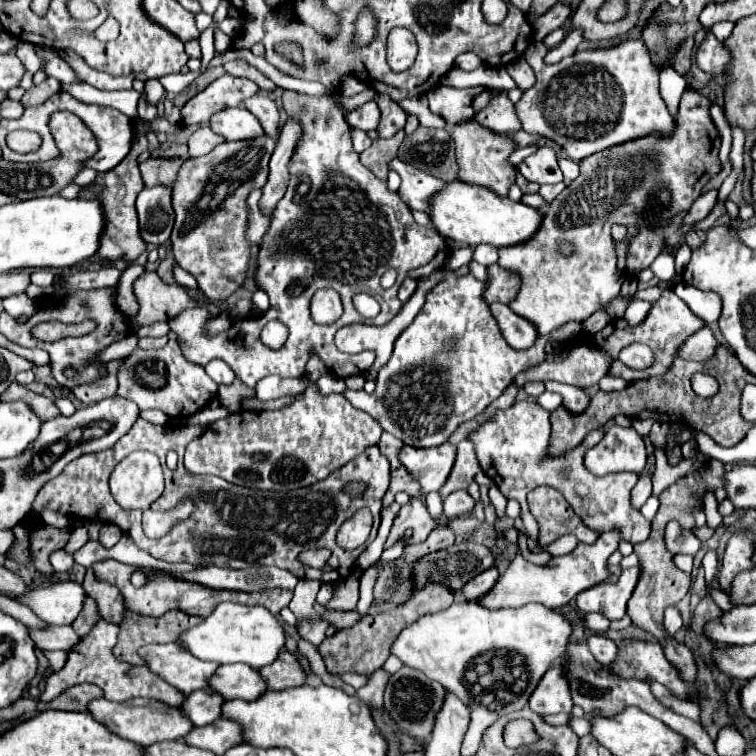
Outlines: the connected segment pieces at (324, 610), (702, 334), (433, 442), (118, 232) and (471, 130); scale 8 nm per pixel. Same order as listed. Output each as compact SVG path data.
M315 602L315 610L321 614L323 620L327 620L329 624L335 624L337 630L349 628L355 622L359 622L359 618L361 618L361 614L357 610L347 610L347 612L345 610L329 610L327 606L323 606L319 602Z
M709 328L699 330L697 334L693 334L679 350L679 356L685 360L695 360L695 362L707 362L713 358L715 350L717 350L719 342L715 340L715 336L711 334Z
M449 270L449 278L443 278L429 294L425 296L425 304L415 316L413 324L397 338L395 350L389 358L389 362L379 370L377 374L377 388L373 394L367 394L365 390L345 390L345 398L357 408L373 416L385 432L397 436L409 446L439 446L449 440L449 436L455 432L455 428L467 420L473 420L479 416L493 400L501 396L501 392L509 386L509 382L521 372L535 364L541 364L545 360L545 344L551 340L567 342L569 334L571 338L581 332L581 324L565 324L559 332L553 332L547 338L539 338L533 348L527 350L515 350L511 348L505 338L499 332L499 326L489 312L489 304L483 300L485 282L477 280L473 274L457 276L453 270Z
M145 134L137 136L133 142L133 150L129 152L129 158L125 158L125 162L121 162L121 166L115 166L113 170L99 174L97 176L97 184L105 186L105 190L101 194L93 194L89 188L85 188L81 192L79 198L99 198L105 206L105 216L107 216L107 228L101 236L101 246L99 246L99 256L101 258L113 258L113 260L125 260L125 262L135 262L147 248L145 240L139 234L139 222L137 222L137 210L135 210L135 200L137 194L145 188L141 172L139 172L139 162L137 156L147 150L147 138Z
M471 118L469 122L457 122L457 126L445 126L445 130L455 140L457 164L459 164L457 178L465 184L485 186L505 198L509 194L509 188L515 184L515 176L517 176L517 166L509 162L509 156L517 148L515 140L509 138L507 134L497 134L497 132L481 126L475 118Z

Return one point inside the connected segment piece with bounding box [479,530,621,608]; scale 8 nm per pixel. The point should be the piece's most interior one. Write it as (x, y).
(554, 584)

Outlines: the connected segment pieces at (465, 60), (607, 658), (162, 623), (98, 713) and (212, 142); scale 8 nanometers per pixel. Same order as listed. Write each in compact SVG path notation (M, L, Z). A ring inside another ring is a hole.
M463 52L463 54L459 54L459 56L455 58L455 66L461 68L461 70L475 70L475 68L479 68L481 64L483 64L483 62L481 62L479 56L473 54L473 52Z
M589 636L587 638L587 646L589 646L589 652L601 664L609 664L615 658L615 654L617 654L615 642L609 640L609 638L605 638L605 636Z
M169 610L161 618L141 616L135 612L127 612L119 632L119 642L113 648L113 654L129 664L145 664L145 660L137 654L137 650L145 644L165 644L177 642L181 632L203 622L197 616L187 616L181 610Z
M99 698L89 704L89 712L95 716L97 722L107 726L111 732L119 734L121 738L133 740L141 746L151 746L163 740L179 740L179 738L185 738L189 730L193 730L193 722L185 718L181 708L165 706L163 702L157 702L153 698L131 698L129 702L119 702L119 704Z
M199 126L193 134L191 134L191 138L189 138L189 142L187 142L187 146L189 146L189 156L191 158L197 158L197 156L203 156L203 154L209 154L217 144L221 144L221 142L225 142L219 134L215 134L209 126Z

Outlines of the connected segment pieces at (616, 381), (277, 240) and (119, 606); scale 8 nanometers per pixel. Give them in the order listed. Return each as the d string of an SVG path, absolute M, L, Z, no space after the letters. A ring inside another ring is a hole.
M609 374L599 382L601 390L623 390L627 386L627 382L623 378L611 378Z
M285 90L283 106L289 116L301 120L303 138L299 140L289 164L289 190L279 200L273 212L271 228L259 250L259 268L255 278L271 298L269 310L261 318L237 321L228 330L214 336L207 336L207 322L211 316L205 308L183 310L168 322L170 329L176 332L179 346L183 348L181 352L189 358L189 362L207 366L211 358L221 358L251 390L255 390L261 378L271 374L279 378L301 378L309 360L309 348L315 348L325 366L339 378L363 374L371 368L375 354L341 352L333 342L335 332L353 322L373 322L381 326L397 316L403 306L397 298L399 286L389 290L381 288L379 280L385 270L395 268L401 284L413 272L423 274L425 270L425 274L431 274L447 264L445 240L433 228L417 224L411 208L405 206L399 192L389 190L387 180L375 178L375 174L361 164L359 154L353 149L349 126L333 100ZM319 288L333 288L339 292L345 304L345 320L337 320L329 326L315 324L311 320L309 300ZM357 292L367 292L381 298L381 312L375 320L365 320L355 310L351 298ZM275 318L289 328L289 338L279 350L267 348L259 338L261 328Z
M89 568L87 574L85 574L83 588L85 588L85 592L97 602L99 614L101 614L103 620L109 620L109 622L115 622L115 624L121 622L121 618L123 618L123 614L125 614L125 604L123 604L121 592L117 590L115 584L99 580L99 578L93 574L93 570Z

